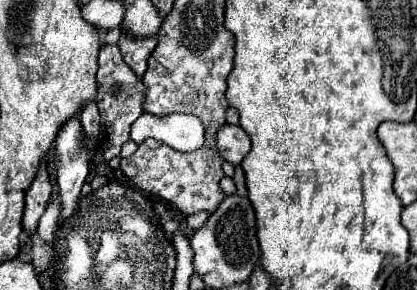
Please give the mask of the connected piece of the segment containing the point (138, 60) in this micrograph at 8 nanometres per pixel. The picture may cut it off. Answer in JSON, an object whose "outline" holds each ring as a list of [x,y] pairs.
{"outline":[[[121,34],[121,40],[119,40],[121,56],[123,56],[125,64],[129,64],[129,68],[133,68],[133,72],[139,80],[143,78],[143,74],[147,70],[147,58],[153,52],[155,44],[157,44],[157,38],[133,38],[133,36]]]}

